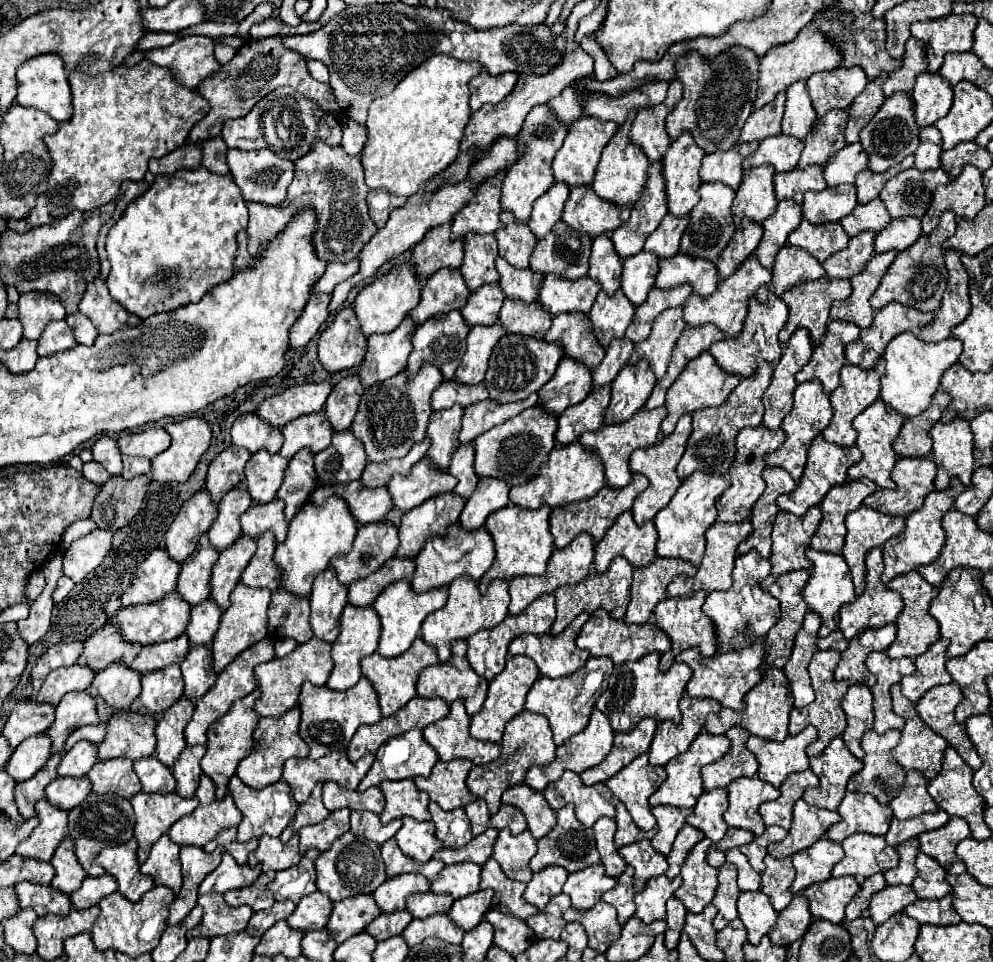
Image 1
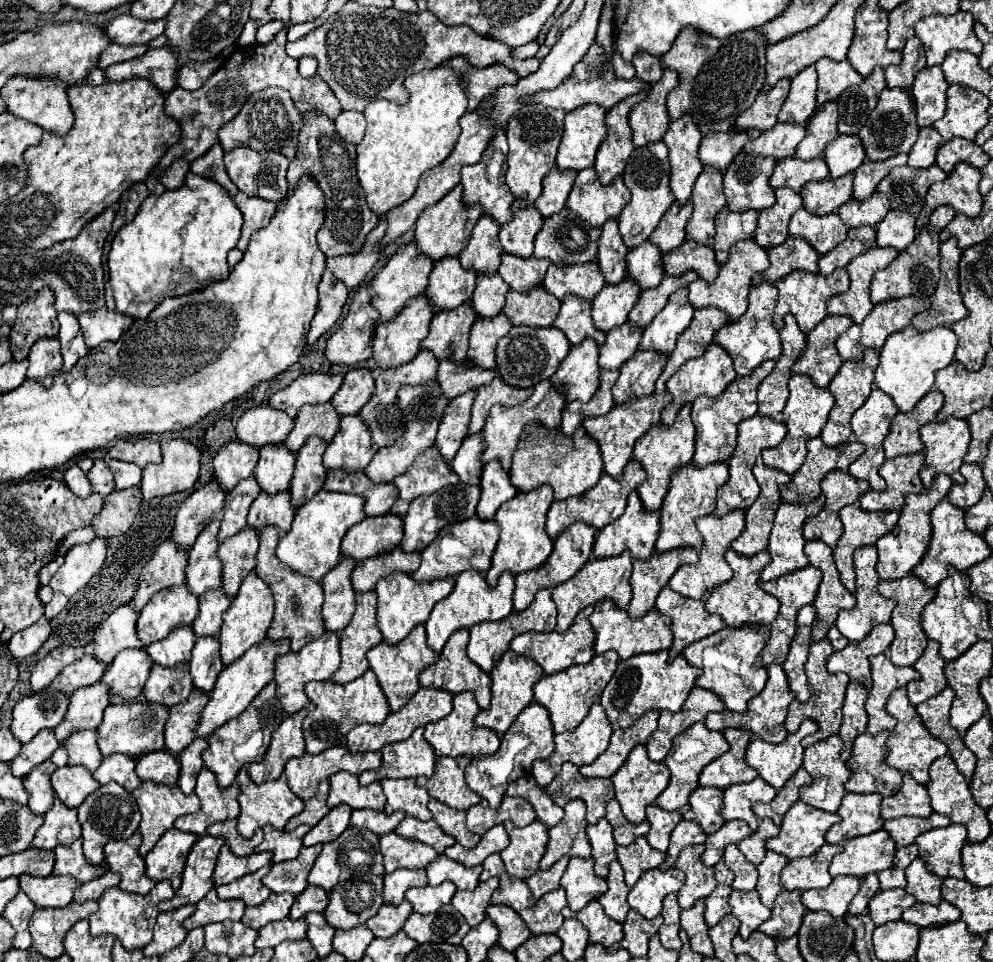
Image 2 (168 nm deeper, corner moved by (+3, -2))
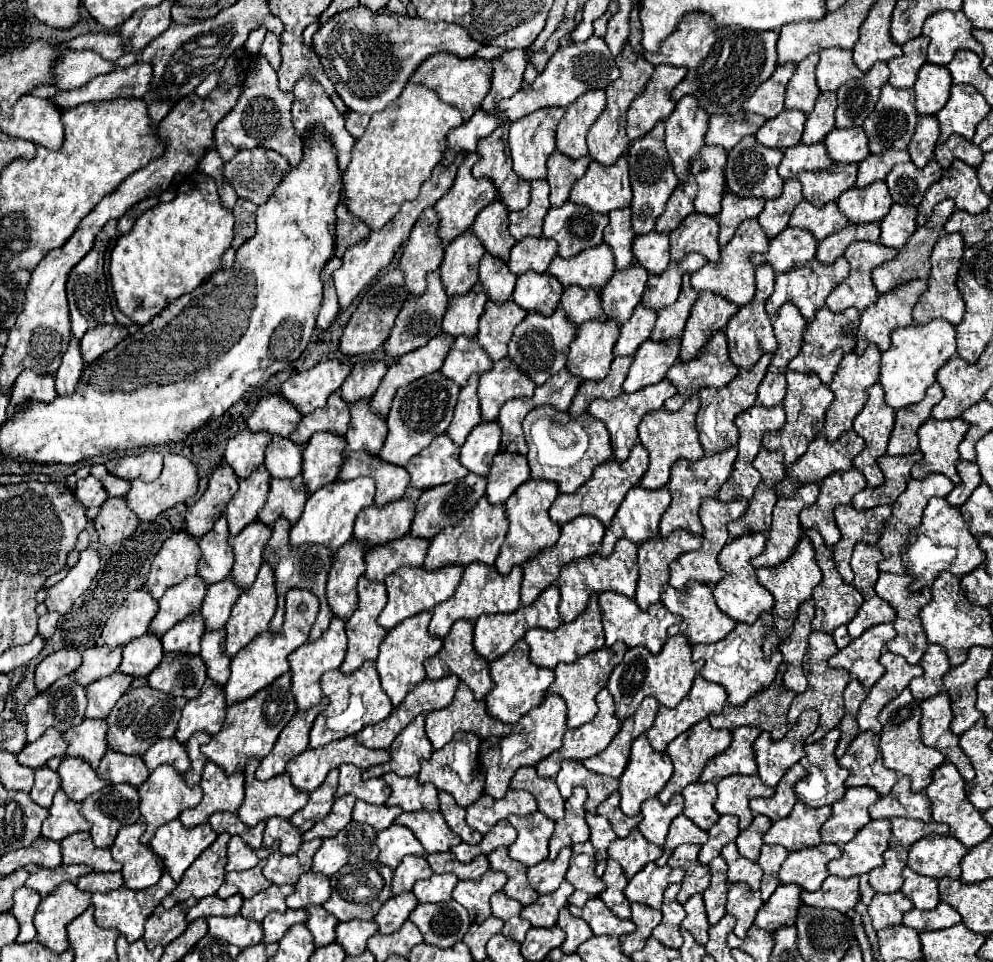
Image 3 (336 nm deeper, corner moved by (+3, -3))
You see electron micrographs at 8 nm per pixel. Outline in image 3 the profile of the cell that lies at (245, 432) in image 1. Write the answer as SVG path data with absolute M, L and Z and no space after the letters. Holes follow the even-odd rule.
M271 395L259 401L255 411L247 419L247 429L253 433L265 431L271 435L289 437L295 431L299 419L301 419L301 413L293 405L283 401L281 395Z

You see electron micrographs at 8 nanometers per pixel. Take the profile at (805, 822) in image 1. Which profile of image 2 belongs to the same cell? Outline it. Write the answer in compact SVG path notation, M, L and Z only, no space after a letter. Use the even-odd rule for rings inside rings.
M797 800L787 810L779 834L767 840L767 848L787 856L789 860L811 856L825 844L827 830L839 820L839 814L817 810L803 800Z

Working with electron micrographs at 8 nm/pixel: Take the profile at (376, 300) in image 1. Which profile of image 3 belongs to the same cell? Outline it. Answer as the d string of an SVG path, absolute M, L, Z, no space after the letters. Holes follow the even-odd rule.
M425 209L417 219L399 259L399 269L405 275L405 291L415 297L423 295L427 287L425 277L431 271L437 271L443 259L443 245L437 239L437 225L439 217L435 209Z

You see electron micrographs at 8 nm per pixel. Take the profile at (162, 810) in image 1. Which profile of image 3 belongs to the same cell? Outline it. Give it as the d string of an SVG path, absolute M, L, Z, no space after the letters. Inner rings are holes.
M161 765L161 767L157 767L157 769L147 777L147 781L139 787L139 797L141 797L141 815L143 815L143 821L145 821L145 825L147 825L147 831L143 833L141 843L147 845L147 843L153 839L155 831L157 831L161 825L165 825L165 823L177 819L181 811L193 809L195 805L199 805L199 801L201 801L201 787L199 787L199 785L187 787L183 775L179 775L177 771L173 771L173 767L169 767L169 765Z

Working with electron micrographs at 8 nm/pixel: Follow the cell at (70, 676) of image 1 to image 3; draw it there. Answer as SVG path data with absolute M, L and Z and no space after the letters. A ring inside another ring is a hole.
M91 647L87 651L83 651L83 663L79 669L75 669L71 673L71 679L81 685L87 687L93 681L111 675L113 671L117 671L121 663L121 649L107 649L107 647Z

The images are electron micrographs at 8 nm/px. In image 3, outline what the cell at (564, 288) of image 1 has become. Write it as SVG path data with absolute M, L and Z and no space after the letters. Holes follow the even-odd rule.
M601 243L571 259L557 255L549 265L549 273L557 277L563 287L579 285L583 289L603 289L615 273L615 265L609 245Z

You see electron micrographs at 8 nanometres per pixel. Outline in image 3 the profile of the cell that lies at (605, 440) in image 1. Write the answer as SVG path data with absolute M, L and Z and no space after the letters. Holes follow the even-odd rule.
M663 379L661 383L655 383L655 385L649 385L649 387L643 387L635 393L621 393L617 399L611 399L611 401L605 401L605 399L595 399L587 413L599 421L605 423L607 431L609 431L609 437L611 437L611 447L613 447L613 457L617 463L623 463L631 449L637 445L637 427L641 423L641 419L651 413L651 411L657 411L663 407L663 401L673 397L677 393L677 389L669 383L669 379Z

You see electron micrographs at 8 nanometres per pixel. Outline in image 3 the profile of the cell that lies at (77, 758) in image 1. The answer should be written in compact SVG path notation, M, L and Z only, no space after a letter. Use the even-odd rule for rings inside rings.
M83 719L83 723L63 733L63 739L69 745L65 757L81 757L93 769L97 769L99 761L107 751L105 733L107 733L107 723L103 719Z

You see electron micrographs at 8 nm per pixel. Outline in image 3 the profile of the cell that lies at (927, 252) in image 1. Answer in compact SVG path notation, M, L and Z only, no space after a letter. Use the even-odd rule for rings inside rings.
M951 199L941 201L941 203L935 207L935 211L933 211L933 215L929 217L929 221L913 233L913 237L911 237L911 239L907 241L907 245L899 251L899 255L897 255L893 261L887 261L887 263L879 265L879 267L873 271L873 285L875 285L875 289L877 289L881 295L887 293L887 291L891 291L891 289L895 289L895 287L899 287L899 285L903 285L903 283L907 283L907 281L913 281L913 279L929 279L929 273L931 273L931 263L929 263L931 251L933 251L933 247L935 247L935 243L937 243L937 239L939 239L939 235L941 235L941 227L943 227L945 221L951 217L953 209L955 209L955 203L951 203Z

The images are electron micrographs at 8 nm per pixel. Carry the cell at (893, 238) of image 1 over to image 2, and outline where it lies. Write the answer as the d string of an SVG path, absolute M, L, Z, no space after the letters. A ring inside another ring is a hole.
M889 210L877 226L877 246L893 246L895 250L907 248L917 235L916 216L905 210Z

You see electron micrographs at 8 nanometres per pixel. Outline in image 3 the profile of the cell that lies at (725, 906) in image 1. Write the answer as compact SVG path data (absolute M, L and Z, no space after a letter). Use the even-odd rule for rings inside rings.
M715 857L709 867L711 867L711 885L703 893L703 899L705 899L709 925L715 925L727 913L725 911L727 889L729 889L729 885L727 885L727 863L723 857Z

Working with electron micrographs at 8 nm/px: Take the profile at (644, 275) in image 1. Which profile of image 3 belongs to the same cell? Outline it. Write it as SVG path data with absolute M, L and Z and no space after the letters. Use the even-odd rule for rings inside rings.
M657 231L637 235L633 239L633 255L635 261L651 275L659 275L669 265L669 237Z

